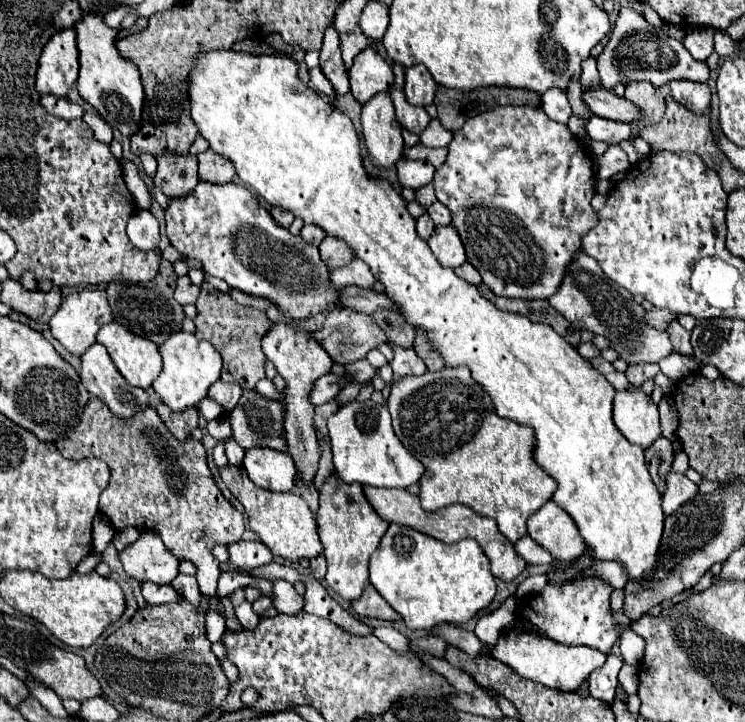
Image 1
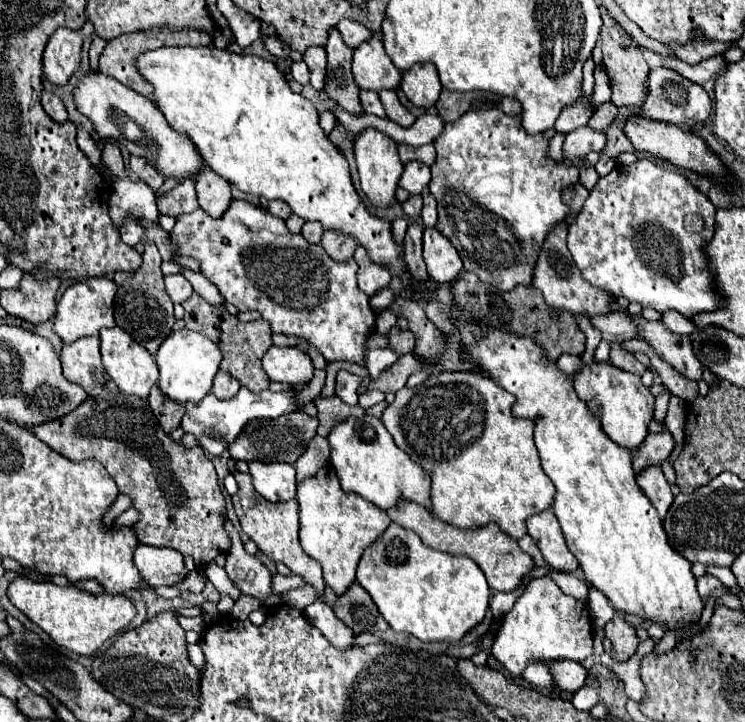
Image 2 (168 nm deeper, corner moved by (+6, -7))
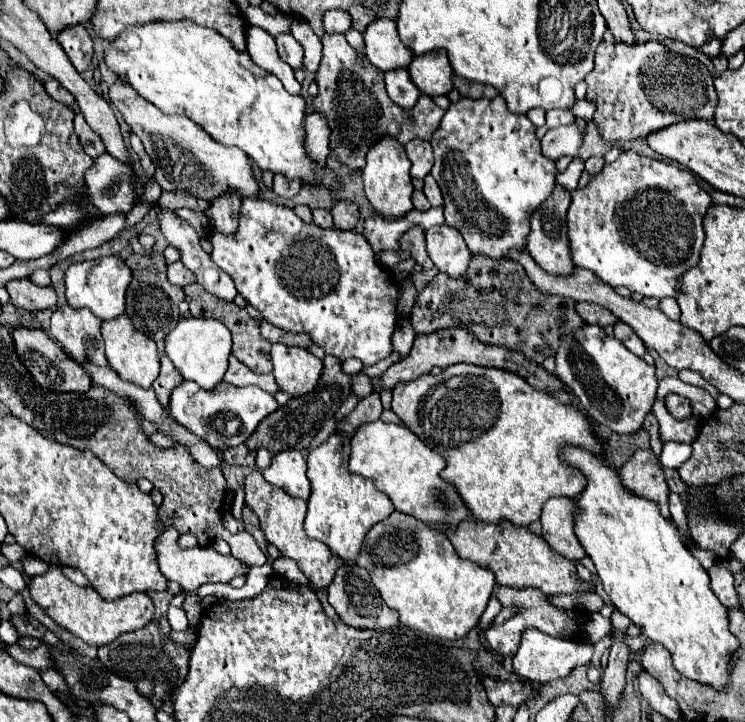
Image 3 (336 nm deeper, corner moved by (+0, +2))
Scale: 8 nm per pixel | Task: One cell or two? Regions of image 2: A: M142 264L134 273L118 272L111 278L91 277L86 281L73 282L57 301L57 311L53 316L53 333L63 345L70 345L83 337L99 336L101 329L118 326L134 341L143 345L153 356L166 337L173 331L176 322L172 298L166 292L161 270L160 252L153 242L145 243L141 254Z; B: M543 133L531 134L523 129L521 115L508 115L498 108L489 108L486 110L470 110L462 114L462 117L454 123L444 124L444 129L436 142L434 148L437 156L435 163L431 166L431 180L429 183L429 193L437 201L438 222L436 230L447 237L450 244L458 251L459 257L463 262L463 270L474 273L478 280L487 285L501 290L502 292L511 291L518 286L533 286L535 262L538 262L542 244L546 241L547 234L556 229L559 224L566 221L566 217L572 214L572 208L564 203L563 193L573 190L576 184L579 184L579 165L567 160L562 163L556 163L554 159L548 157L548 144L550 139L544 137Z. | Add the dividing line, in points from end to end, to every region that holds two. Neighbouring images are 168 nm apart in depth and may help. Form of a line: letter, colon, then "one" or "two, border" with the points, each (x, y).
A: two, border (112, 277), (112, 281), (116, 285), (116, 292), (112, 301), (115, 325)
B: one

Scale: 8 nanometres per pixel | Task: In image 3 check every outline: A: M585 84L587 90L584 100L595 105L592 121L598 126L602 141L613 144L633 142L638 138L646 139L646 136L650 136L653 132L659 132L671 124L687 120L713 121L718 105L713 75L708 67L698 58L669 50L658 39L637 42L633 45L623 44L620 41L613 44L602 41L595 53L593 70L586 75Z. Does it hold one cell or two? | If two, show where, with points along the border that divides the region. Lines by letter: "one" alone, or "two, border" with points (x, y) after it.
A: one

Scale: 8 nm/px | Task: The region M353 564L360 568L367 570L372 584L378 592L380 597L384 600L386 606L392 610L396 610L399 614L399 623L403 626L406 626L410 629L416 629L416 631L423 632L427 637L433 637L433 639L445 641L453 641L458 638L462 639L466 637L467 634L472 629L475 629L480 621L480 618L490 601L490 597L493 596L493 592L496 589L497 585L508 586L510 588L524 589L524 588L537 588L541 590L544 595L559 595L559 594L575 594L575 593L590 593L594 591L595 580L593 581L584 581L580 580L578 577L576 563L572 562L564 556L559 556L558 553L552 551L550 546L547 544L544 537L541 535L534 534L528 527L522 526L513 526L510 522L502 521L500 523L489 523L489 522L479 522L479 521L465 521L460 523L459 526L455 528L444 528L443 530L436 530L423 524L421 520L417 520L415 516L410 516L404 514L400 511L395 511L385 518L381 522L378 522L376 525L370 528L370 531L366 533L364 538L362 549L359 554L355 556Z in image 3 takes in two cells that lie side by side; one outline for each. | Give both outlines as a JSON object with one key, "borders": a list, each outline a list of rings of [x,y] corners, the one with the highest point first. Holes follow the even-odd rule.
{"borders":[[[[400,511],[392,512],[388,518],[370,528],[353,564],[367,570],[386,606],[398,612],[401,625],[442,642],[462,639],[475,629],[497,587],[493,572],[471,560],[461,558],[443,530],[431,528],[415,516]]],[[[473,520],[462,522],[455,528],[444,528],[443,531],[455,546],[456,553],[490,569],[497,585],[516,589],[537,588],[547,596],[590,593],[595,589],[595,580],[580,580],[576,574],[576,563],[552,551],[544,537],[534,534],[528,527],[513,526],[507,521],[489,523]]]]}

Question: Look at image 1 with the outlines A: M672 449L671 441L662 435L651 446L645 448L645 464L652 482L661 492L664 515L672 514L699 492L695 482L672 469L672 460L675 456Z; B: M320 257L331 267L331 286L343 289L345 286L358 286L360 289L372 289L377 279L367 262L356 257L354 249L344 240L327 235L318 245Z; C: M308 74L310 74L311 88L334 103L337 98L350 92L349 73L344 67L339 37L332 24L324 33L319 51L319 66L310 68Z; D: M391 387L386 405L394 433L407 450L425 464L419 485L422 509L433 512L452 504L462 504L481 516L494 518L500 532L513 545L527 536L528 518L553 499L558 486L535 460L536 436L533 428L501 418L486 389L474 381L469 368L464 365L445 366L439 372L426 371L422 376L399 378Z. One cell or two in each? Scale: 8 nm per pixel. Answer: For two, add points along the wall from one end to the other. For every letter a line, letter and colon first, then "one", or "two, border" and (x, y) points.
A: two, border (672, 470), (663, 478), (664, 489), (662, 493)
B: two, border (355, 257), (347, 264), (331, 271)
C: two, border (319, 66), (330, 82), (337, 97)
D: one

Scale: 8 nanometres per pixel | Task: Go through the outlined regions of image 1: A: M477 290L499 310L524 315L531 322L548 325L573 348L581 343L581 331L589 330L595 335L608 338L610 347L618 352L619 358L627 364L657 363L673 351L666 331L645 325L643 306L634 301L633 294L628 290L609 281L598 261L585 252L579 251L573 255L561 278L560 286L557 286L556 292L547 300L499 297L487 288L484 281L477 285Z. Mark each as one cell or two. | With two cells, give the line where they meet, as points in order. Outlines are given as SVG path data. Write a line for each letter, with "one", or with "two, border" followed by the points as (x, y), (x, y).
A: two, border (547, 300), (553, 308), (581, 330)

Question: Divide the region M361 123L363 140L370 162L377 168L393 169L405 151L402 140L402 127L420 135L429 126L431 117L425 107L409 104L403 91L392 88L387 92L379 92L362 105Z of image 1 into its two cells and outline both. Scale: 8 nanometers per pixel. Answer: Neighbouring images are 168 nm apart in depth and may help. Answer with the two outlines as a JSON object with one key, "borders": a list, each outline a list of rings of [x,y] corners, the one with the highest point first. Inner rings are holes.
{"borders":[[[[394,88],[389,91],[389,97],[392,99],[398,123],[409,132],[418,135],[423,133],[431,119],[425,107],[409,104],[403,91]]],[[[389,91],[370,98],[361,110],[363,140],[370,162],[377,168],[393,169],[403,158],[405,146]]]]}

